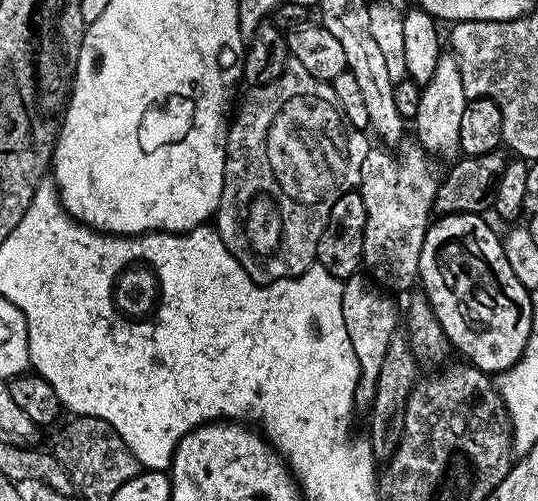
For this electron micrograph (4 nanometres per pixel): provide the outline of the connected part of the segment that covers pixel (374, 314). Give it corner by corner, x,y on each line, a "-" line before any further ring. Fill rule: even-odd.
359,272
345,279
342,294
342,318
350,344
354,346
354,358
360,367
360,385
356,388
356,402
360,406
371,405
378,382
378,370
382,370
382,358
390,350
390,340
397,333
398,314
395,300
388,295
371,277

